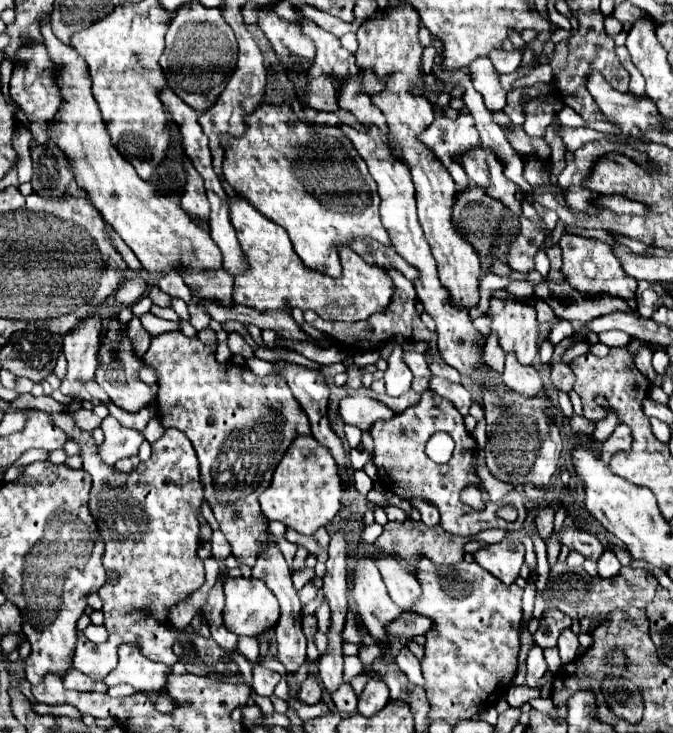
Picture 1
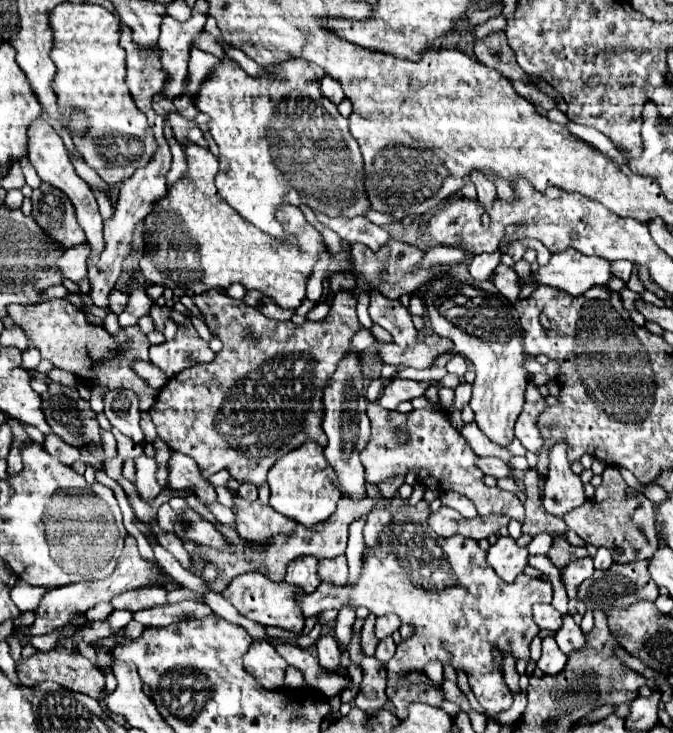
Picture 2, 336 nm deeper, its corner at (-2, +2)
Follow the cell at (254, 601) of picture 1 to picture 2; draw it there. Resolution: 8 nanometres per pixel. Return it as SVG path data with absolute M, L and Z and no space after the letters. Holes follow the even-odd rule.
M246 572L236 576L226 590L222 592L226 600L232 602L232 606L246 618L262 624L262 626L282 626L290 632L300 632L304 628L302 610L298 608L294 600L294 592L300 590L298 586L290 586L286 582L272 582L260 572Z

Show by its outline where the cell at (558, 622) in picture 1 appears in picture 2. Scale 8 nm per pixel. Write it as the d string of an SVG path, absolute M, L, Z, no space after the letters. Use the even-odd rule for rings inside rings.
M536 604L534 606L534 622L540 628L556 632L562 626L562 614L550 604Z

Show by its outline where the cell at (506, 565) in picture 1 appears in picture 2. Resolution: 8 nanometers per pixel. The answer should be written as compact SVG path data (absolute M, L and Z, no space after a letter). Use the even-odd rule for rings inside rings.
M500 536L494 546L488 550L488 564L498 572L506 582L512 582L528 564L528 552L518 548L510 536Z

